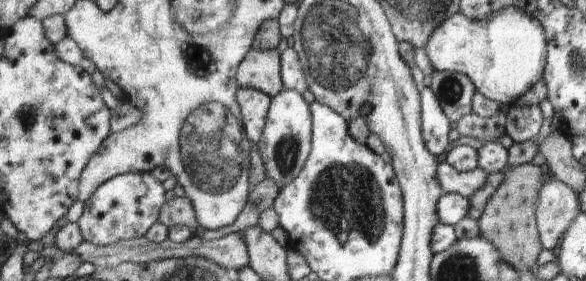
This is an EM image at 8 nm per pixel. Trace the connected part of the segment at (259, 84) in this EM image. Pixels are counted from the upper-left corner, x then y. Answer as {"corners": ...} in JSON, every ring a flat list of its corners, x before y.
{"corners":[[252,47,239,65,235,78,240,88,260,90,271,98,278,96,284,90,282,53,278,49,264,51]]}

